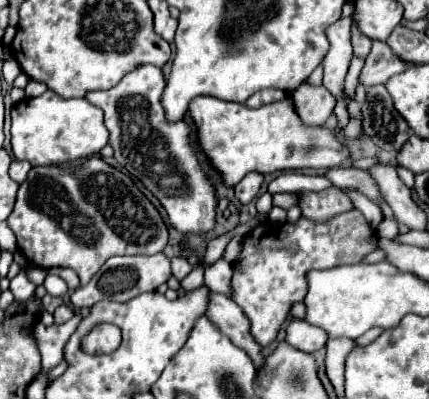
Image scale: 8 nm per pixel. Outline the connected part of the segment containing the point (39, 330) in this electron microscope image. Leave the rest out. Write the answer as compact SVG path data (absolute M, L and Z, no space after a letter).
M76 313L70 321L62 323L62 325L50 325L46 327L42 321L36 321L30 329L30 335L34 335L34 341L38 343L40 355L42 355L42 369L50 369L54 365L58 365L62 361L62 349L68 341L68 337L76 331L76 327L80 325L82 315Z

